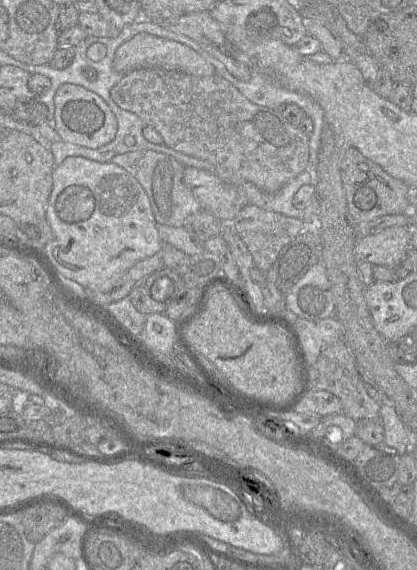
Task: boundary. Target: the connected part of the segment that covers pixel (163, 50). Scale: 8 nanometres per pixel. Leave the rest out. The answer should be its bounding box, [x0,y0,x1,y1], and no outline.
[113,33,216,77]

